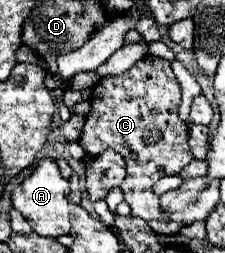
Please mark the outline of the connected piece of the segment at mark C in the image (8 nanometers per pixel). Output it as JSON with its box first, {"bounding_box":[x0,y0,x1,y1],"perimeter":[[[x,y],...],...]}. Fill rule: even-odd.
{"bounding_box":[80,55,194,221],"perimeter":[[[146,55],[122,75],[102,77],[92,89],[92,111],[86,117],[86,125],[80,135],[80,145],[88,155],[98,155],[104,149],[116,149],[126,161],[126,179],[120,189],[126,195],[126,203],[134,217],[146,221],[168,221],[162,213],[158,195],[152,193],[152,185],[164,175],[180,173],[194,155],[188,147],[188,127],[180,121],[180,83],[176,81],[168,61]]]}

